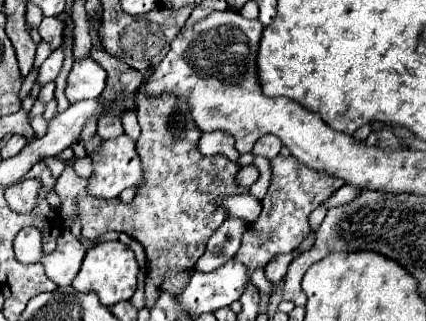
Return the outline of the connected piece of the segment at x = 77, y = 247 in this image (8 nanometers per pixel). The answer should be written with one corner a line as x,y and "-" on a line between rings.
66,229
58,241
58,249
42,259
46,275
60,287
68,287
80,271
86,247

